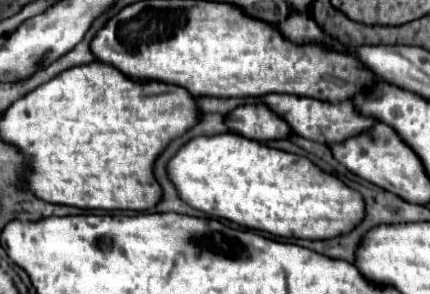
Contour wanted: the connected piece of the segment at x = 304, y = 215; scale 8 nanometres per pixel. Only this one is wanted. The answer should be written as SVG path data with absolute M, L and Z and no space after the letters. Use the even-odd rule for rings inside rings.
M237 133L195 137L167 163L177 195L189 207L277 237L329 239L363 219L363 199L307 157L271 149Z

